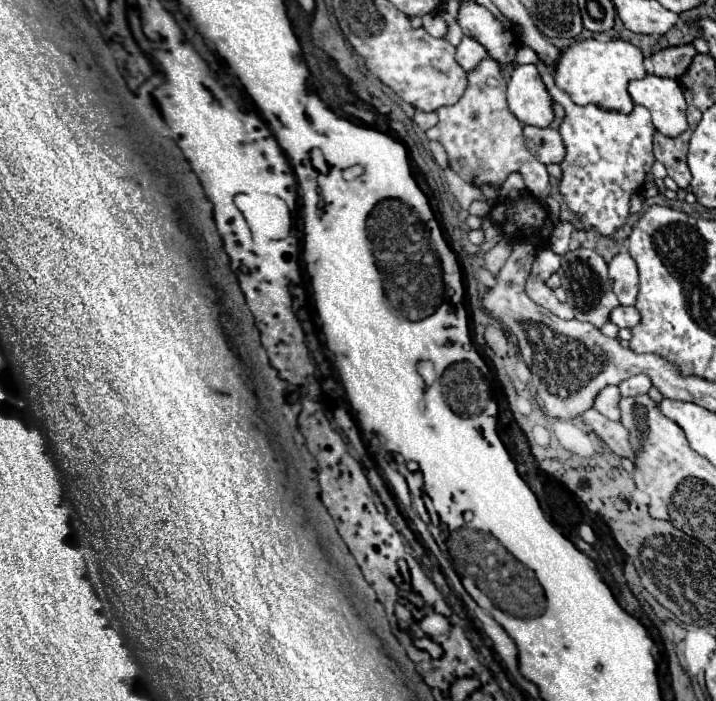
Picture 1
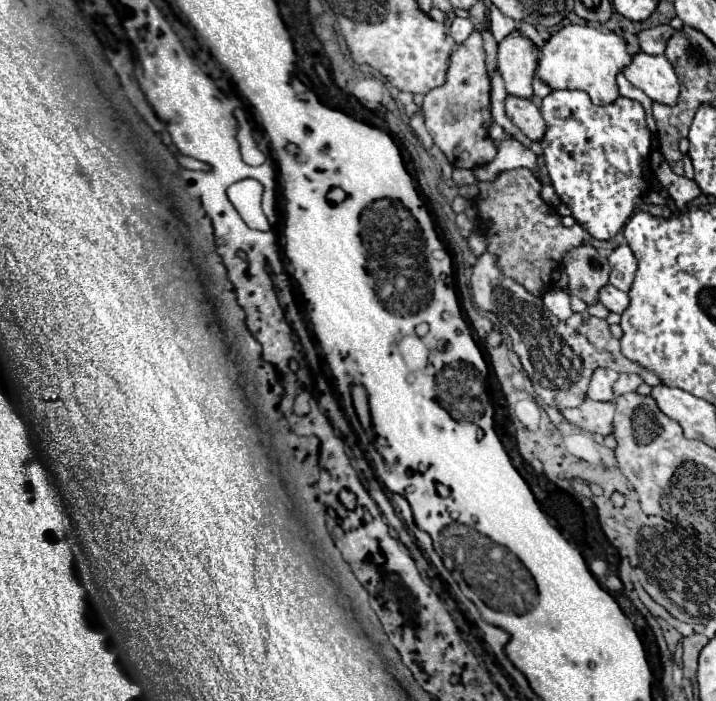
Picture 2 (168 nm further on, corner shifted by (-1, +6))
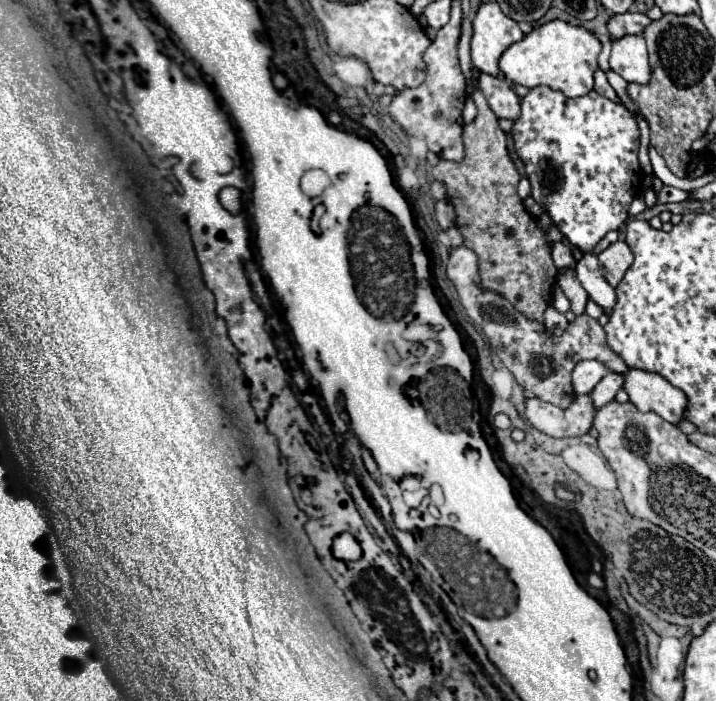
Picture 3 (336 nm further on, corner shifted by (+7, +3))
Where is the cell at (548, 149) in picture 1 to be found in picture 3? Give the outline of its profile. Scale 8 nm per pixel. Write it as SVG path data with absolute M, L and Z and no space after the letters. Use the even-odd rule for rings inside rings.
M480 73L478 75L478 87L484 93L490 109L496 113L496 117L504 117L514 121L520 113L520 99L510 89L510 83L506 79Z

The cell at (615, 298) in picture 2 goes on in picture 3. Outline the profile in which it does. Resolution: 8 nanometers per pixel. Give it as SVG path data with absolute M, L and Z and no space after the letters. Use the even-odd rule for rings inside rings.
M534 87L520 101L520 115L512 121L512 141L532 185L532 197L552 217L560 233L582 251L582 259L576 261L578 281L604 311L610 311L616 305L616 291L602 277L594 247L608 231L626 225L630 203L640 193L640 179L644 173L638 163L640 131L636 119L624 105L602 97L596 91L590 91L586 97L570 99L550 87Z

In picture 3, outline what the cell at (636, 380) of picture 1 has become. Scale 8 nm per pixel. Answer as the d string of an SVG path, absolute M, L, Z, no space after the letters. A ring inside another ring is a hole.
M608 373L606 377L602 377L602 381L590 393L590 399L594 401L594 407L600 409L602 405L610 403L622 385L624 385L624 377L620 373Z

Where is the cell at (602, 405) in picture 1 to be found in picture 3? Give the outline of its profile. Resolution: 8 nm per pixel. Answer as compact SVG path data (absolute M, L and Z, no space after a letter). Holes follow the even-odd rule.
M578 361L572 371L572 385L576 395L586 395L594 389L594 385L608 373L606 365L600 361Z

